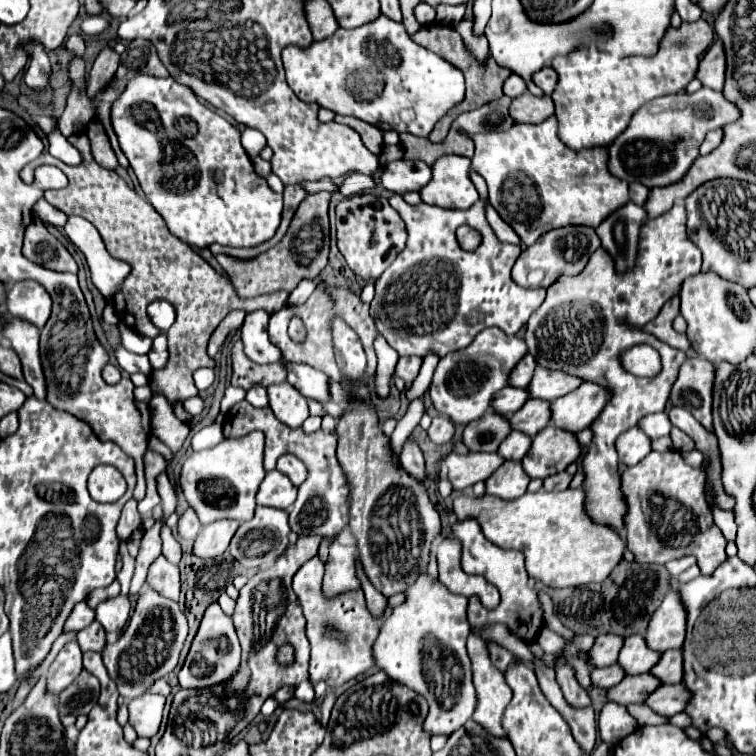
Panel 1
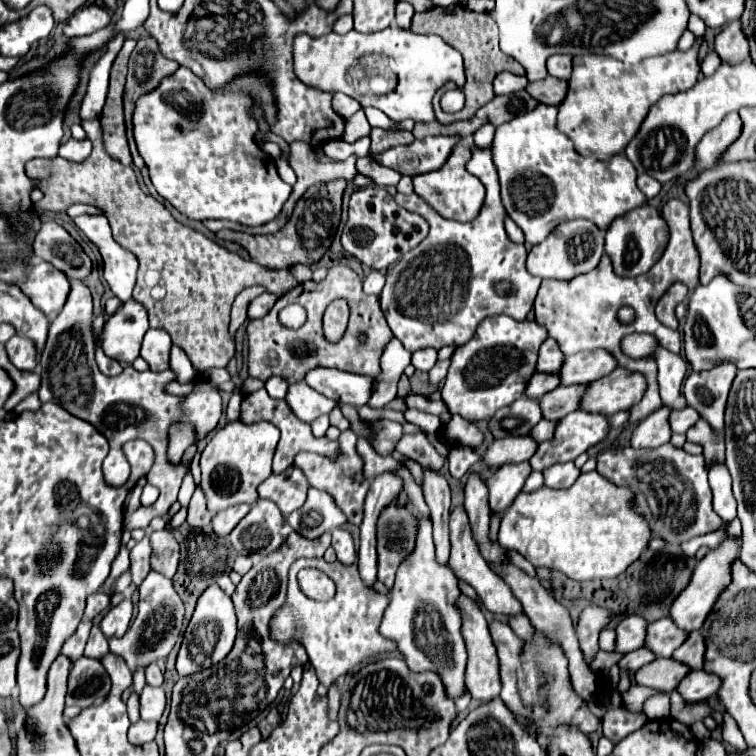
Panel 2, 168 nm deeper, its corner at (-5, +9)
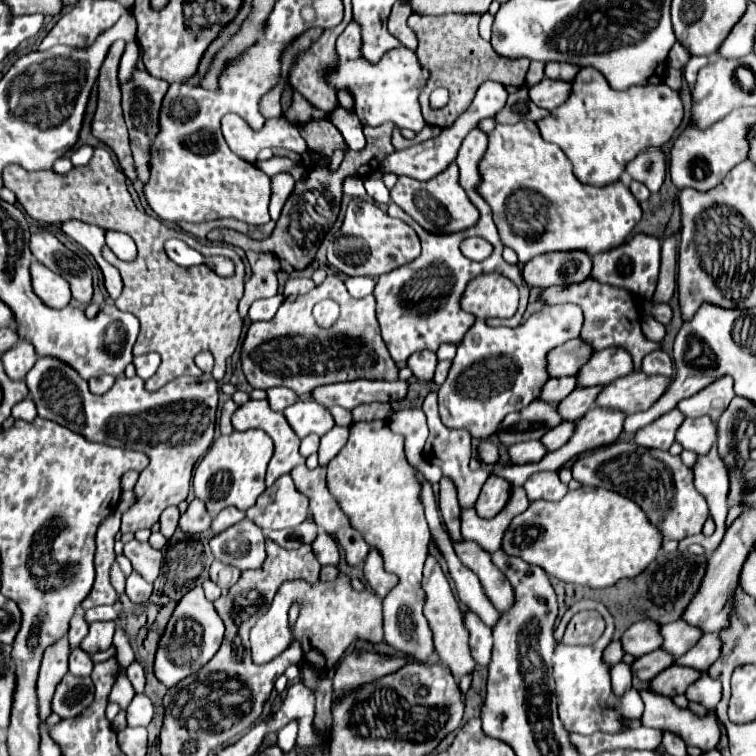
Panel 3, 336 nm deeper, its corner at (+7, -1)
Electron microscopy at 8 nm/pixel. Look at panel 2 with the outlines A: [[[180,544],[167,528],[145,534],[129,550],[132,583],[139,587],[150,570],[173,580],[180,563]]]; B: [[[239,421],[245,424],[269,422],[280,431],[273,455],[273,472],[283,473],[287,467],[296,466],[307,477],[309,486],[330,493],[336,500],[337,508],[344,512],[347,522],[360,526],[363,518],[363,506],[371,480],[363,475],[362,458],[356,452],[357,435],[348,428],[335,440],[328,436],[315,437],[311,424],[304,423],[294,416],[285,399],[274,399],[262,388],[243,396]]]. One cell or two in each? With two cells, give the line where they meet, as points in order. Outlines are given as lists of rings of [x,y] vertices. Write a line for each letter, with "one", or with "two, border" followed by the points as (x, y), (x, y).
A: two, border (150, 533), (148, 540), (151, 547), (151, 569)
B: two, border (338, 439), (339, 453), (334, 458), (316, 452), (299, 451), (292, 460), (293, 465)

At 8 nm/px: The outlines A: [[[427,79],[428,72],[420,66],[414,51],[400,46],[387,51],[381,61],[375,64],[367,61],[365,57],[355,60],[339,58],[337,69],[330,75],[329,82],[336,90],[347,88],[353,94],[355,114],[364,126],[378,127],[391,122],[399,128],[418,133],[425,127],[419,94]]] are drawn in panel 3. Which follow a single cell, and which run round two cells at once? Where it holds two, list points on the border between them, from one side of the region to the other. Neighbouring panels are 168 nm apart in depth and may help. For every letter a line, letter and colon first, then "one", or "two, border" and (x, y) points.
A: one

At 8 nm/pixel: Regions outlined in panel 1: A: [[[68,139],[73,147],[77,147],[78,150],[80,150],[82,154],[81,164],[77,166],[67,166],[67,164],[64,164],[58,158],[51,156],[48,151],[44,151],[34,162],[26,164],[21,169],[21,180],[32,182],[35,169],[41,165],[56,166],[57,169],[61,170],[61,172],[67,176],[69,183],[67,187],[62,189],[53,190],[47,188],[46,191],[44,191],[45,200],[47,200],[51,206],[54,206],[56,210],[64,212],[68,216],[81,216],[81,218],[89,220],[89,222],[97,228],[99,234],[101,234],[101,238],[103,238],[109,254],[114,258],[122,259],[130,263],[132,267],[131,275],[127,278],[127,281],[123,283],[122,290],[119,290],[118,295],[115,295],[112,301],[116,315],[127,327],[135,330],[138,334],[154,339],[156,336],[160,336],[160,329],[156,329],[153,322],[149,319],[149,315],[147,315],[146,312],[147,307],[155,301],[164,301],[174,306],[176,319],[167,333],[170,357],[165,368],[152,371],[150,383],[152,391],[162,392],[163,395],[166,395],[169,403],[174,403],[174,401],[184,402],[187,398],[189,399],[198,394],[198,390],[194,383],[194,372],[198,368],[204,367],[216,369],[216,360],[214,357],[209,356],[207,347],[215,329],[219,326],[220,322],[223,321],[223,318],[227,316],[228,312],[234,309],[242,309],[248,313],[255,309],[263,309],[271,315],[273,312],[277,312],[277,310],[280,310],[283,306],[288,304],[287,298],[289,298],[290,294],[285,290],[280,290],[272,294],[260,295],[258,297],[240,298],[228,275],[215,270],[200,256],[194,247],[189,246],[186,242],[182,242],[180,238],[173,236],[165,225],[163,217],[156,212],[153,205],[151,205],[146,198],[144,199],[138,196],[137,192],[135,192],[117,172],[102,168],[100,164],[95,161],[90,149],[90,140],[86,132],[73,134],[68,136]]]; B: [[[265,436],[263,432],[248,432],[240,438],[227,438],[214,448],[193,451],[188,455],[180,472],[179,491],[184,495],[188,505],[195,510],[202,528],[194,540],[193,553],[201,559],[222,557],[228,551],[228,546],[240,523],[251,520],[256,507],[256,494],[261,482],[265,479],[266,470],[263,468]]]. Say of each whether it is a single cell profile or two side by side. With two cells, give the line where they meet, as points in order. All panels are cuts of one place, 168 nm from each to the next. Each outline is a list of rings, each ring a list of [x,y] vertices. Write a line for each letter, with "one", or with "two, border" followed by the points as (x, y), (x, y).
A: one
B: two, border (239, 523), (235, 519), (222, 518), (202, 525)

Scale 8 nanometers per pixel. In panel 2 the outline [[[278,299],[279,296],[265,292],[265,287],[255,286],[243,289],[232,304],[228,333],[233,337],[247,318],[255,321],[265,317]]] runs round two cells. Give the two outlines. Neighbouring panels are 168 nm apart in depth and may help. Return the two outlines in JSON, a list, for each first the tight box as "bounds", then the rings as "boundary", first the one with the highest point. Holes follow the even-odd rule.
[{"bounds":[228,286,265,337],"boundary":[[[255,286],[243,289],[242,292],[236,296],[232,304],[231,313],[229,313],[228,333],[231,337],[236,334],[236,330],[247,320],[247,309],[250,306],[250,302],[262,295],[262,293],[265,293],[265,287]]]},{"bounds":[247,293,279,321],"boundary":[[[262,293],[262,295],[253,299],[250,302],[250,306],[247,309],[247,318],[255,321],[255,319],[261,319],[272,309],[272,306],[276,304],[276,300],[279,296],[272,293]]]}]

